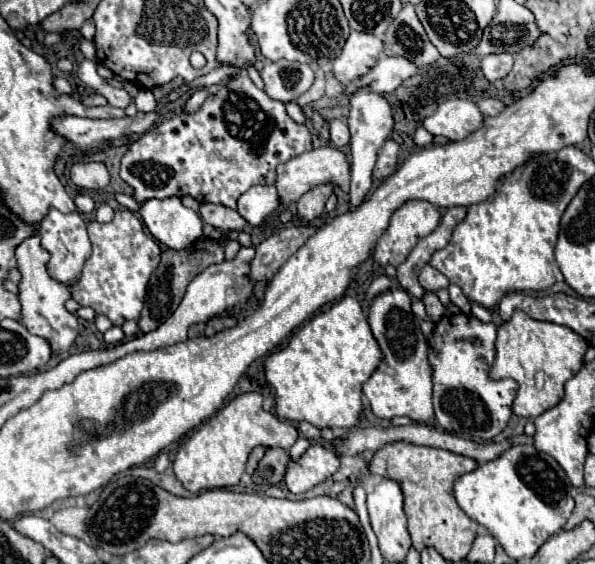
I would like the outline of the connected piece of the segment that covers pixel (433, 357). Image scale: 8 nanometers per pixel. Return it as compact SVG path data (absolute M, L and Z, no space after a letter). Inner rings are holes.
M457 313L443 317L429 339L429 365L433 369L433 409L437 423L457 435L467 439L491 441L505 427L513 415L511 405L517 395L517 381L491 381L489 369L495 359L495 339L497 325L481 323L473 315ZM479 339L481 345L473 345Z

